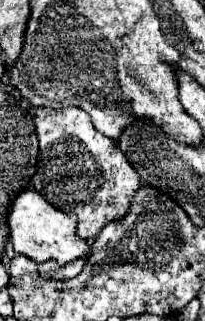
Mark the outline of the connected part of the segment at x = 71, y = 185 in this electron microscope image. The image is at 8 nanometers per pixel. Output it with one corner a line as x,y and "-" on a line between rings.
29,106
29,110
33,112
33,122
35,122
37,138
39,138
39,162
35,168
35,178
31,178
33,190
39,192
57,210
77,216
79,238
83,240
95,238
99,230
105,226
105,222
127,214
129,202
139,188
139,174
127,162
127,158
119,152
119,146
115,146
115,140
95,130
87,112
79,108
55,110
55,108
39,108
39,106

